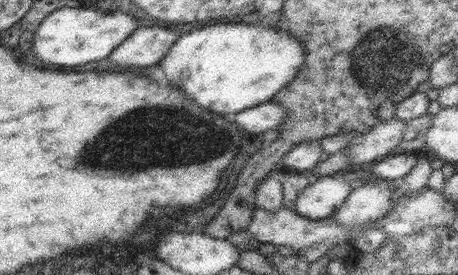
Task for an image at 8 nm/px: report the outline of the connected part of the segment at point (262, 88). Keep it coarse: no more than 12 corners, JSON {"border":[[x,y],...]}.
{"border":[[255,23],[202,24],[160,60],[190,100],[252,134],[305,48]]}

